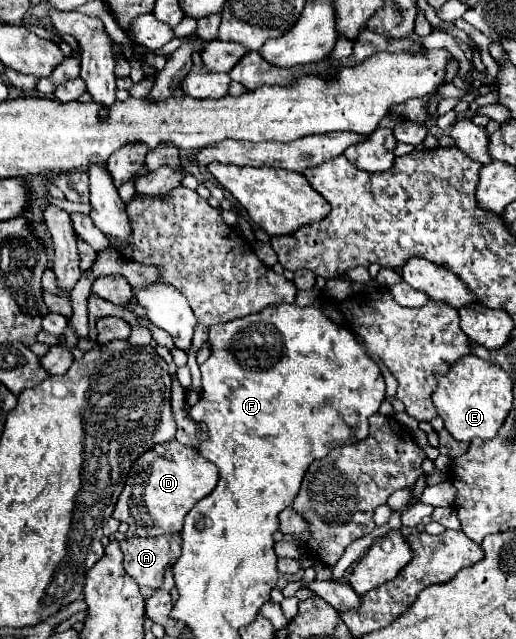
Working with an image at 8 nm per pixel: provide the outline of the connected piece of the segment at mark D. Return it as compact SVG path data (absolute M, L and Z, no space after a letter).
M177 440L155 444L151 450L147 450L133 462L127 474L125 488L115 504L113 516L121 522L127 522L129 530L137 536L175 534L183 528L187 512L217 486L217 480L217 466L205 460L195 448L187 448Z

